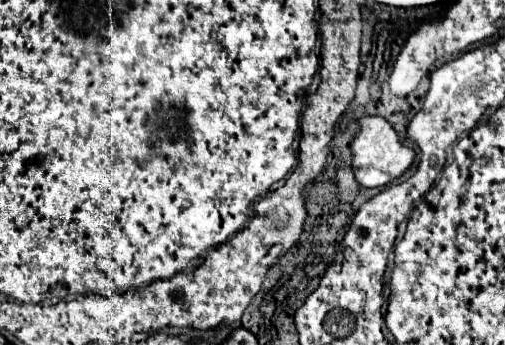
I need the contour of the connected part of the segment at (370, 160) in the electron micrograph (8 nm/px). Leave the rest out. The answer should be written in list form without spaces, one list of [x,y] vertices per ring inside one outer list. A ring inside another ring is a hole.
[[[373,115],[373,117],[363,117],[359,123],[361,123],[361,131],[357,133],[351,145],[355,179],[363,187],[385,187],[411,167],[415,159],[415,151],[405,141],[399,139],[399,135],[395,133],[393,125],[387,119]]]

